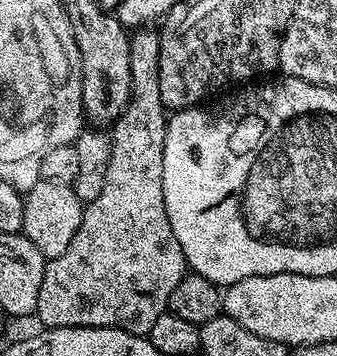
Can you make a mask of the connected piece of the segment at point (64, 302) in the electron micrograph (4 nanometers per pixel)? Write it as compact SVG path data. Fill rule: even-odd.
M153 27L137 29L130 36L130 61L130 101L109 133L112 158L108 162L104 190L83 207L82 225L72 242L68 242L68 250L55 260L46 261L36 313L43 329L119 328L133 336L149 337L156 318L167 311L172 290L188 274L184 250L180 250L180 242L172 234L172 222L168 222L168 210L164 206L164 134L168 110L160 98L160 35Z

